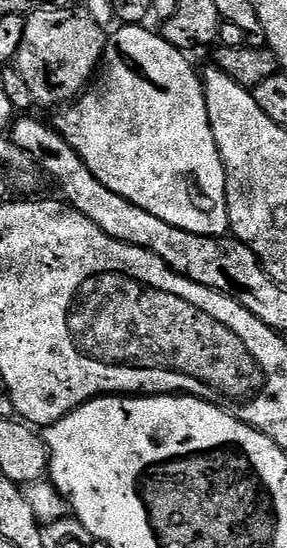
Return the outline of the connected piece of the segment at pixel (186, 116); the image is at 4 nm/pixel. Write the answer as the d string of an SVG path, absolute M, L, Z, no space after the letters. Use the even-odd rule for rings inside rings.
M122 24L119 30L112 34L112 44L107 45L104 55L104 69L97 79L93 88L87 89L77 100L69 103L61 111L58 119L53 119L54 129L76 148L80 160L88 164L92 176L104 184L104 188L112 188L116 196L124 196L136 208L144 208L144 212L152 212L152 216L160 216L167 224L172 224L176 228L184 228L184 232L193 234L203 234L213 238L225 235L230 230L230 217L228 216L228 200L226 199L226 169L220 160L220 152L216 148L216 140L212 136L212 124L208 120L208 104L206 103L206 88L202 84L199 71L194 71L194 66L189 62L187 55L183 51L172 48L168 40L164 40L161 33L145 30L147 27L142 24Z

